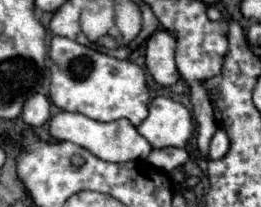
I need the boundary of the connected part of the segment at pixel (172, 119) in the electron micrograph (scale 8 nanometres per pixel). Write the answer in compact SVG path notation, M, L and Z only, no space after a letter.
M158 96L148 106L148 118L138 126L138 132L152 148L178 146L182 148L194 132L190 112L168 96Z

